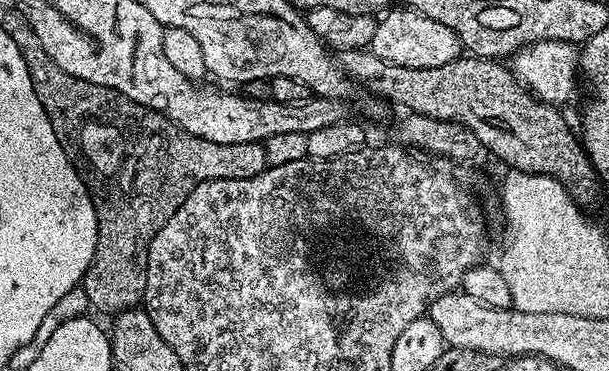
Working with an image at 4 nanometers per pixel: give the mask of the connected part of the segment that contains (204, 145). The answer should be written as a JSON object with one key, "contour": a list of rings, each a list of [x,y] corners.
{"contour":[[[36,54],[37,56],[29,56],[27,60],[27,76],[33,81],[33,91],[40,97],[41,104],[47,110],[47,114],[53,123],[55,134],[59,138],[59,142],[63,146],[63,150],[69,156],[73,167],[81,173],[90,196],[93,197],[97,206],[97,249],[93,255],[93,261],[89,264],[89,268],[85,271],[83,287],[90,305],[94,309],[98,308],[101,312],[110,312],[116,314],[131,308],[136,308],[144,301],[145,287],[147,286],[147,266],[149,265],[149,247],[155,238],[155,234],[159,234],[159,230],[163,230],[163,226],[175,214],[175,210],[179,210],[179,206],[183,206],[183,202],[191,194],[191,190],[195,190],[195,186],[199,186],[208,180],[231,180],[243,176],[258,176],[265,171],[267,167],[266,149],[260,143],[256,144],[220,144],[219,142],[211,142],[202,136],[193,136],[190,132],[184,132],[175,121],[169,120],[161,112],[151,110],[147,106],[143,106],[139,102],[135,102],[131,98],[127,98],[123,94],[119,94],[113,88],[104,88],[98,84],[87,82],[83,78],[75,78],[71,74],[67,74],[63,70],[59,70],[59,66],[55,66],[55,62],[51,62],[51,58],[44,54]]]}

